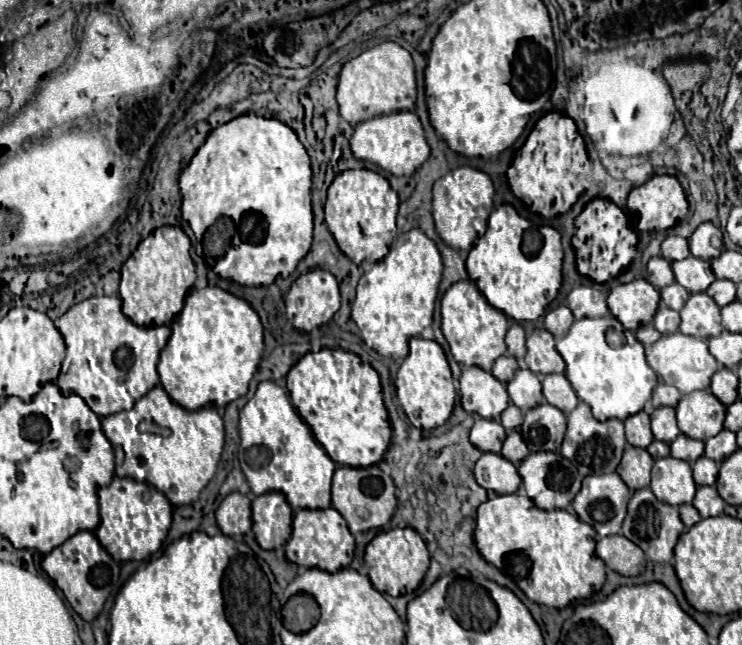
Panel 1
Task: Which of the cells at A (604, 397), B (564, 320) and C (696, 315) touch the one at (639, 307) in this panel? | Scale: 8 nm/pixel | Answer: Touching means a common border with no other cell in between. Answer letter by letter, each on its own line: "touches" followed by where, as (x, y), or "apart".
A: touches (621, 323)
B: apart
C: apart

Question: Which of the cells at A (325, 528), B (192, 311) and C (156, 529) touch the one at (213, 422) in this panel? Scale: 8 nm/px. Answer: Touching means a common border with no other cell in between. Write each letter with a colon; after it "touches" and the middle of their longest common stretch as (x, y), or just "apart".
A: apart
B: touches (182, 406)
C: touches (148, 484)

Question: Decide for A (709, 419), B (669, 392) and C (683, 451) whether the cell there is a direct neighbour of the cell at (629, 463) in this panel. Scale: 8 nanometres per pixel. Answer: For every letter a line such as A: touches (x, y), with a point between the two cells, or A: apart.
A: apart
B: apart
C: apart

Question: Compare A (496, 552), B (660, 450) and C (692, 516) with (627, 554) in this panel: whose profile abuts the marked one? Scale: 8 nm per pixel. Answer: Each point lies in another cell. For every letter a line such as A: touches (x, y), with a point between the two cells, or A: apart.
A: touches (599, 556)
B: apart
C: apart

